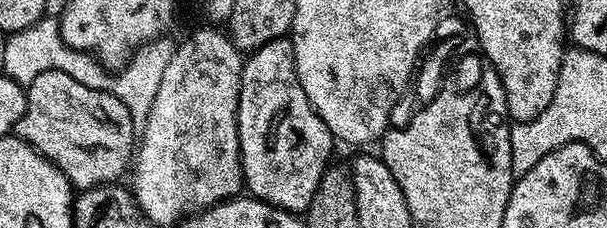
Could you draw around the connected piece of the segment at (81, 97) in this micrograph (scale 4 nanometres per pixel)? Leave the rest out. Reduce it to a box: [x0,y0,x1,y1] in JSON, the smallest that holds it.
[16,69,136,191]

